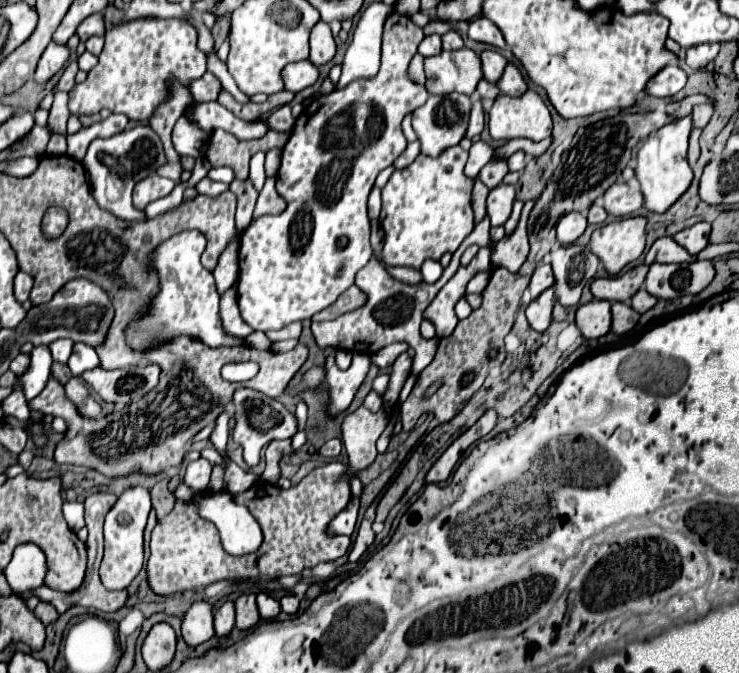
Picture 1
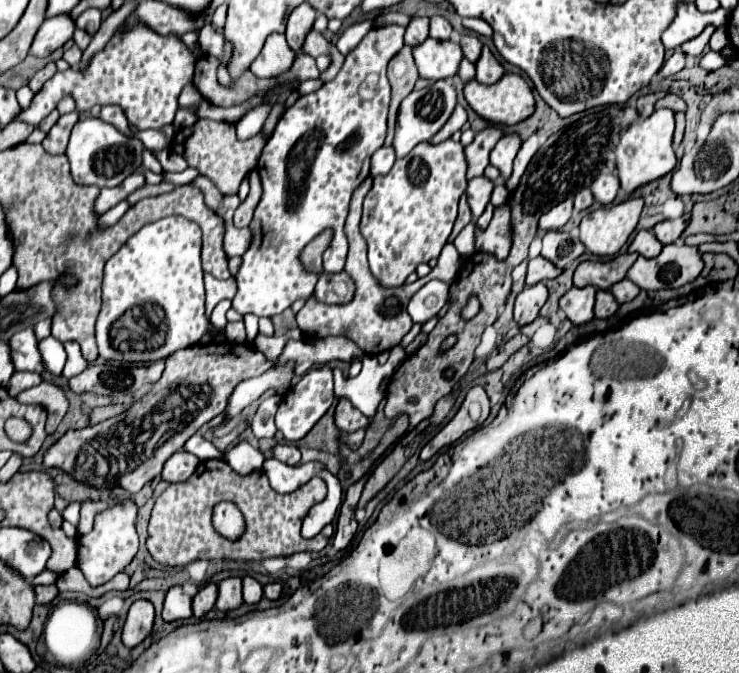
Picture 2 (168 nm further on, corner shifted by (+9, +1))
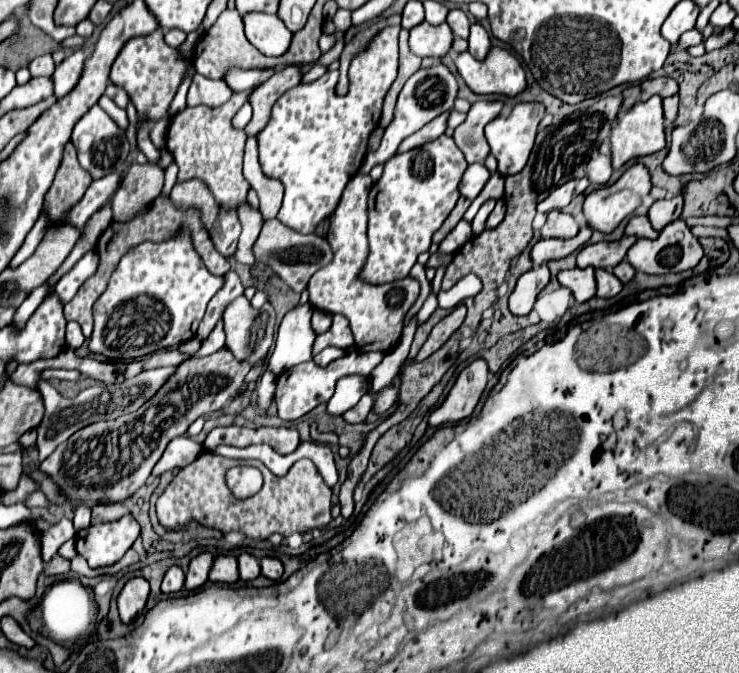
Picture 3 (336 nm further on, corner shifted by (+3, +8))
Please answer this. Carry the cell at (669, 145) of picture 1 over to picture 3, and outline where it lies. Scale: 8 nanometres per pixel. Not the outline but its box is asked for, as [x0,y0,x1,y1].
[612,96,666,170]

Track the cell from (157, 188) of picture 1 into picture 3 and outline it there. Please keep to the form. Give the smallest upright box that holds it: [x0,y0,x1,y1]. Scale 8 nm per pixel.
[70,172,122,230]

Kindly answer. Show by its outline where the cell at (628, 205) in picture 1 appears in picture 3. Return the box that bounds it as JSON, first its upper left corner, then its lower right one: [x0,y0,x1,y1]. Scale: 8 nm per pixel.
[588,156,612,186]

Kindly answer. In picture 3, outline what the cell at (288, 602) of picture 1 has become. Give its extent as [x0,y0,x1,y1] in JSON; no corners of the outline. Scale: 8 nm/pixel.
[260,558,284,582]

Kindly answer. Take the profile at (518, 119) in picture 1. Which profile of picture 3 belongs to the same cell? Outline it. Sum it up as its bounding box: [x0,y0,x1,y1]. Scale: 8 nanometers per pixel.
[456,48,526,96]

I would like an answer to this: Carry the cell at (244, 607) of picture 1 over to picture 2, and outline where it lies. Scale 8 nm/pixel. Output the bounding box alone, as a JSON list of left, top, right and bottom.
[216,577,242,611]

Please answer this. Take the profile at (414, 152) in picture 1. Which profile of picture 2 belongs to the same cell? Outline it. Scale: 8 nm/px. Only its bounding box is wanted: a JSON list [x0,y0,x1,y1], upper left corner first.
[370,139,394,175]

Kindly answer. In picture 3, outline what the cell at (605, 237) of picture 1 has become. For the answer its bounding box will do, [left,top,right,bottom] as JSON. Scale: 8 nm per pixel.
[584,164,652,234]

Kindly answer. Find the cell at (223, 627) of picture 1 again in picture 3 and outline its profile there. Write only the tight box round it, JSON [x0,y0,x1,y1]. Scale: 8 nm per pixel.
[184,552,214,592]

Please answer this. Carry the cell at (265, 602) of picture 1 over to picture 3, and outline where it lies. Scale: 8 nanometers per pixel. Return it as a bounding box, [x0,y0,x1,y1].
[238,554,260,582]

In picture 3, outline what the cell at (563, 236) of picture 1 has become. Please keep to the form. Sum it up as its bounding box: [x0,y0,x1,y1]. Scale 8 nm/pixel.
[538,178,576,214]

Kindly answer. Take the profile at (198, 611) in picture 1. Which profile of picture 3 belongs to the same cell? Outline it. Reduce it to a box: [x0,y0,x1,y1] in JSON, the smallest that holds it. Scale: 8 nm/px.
[162,566,184,594]

